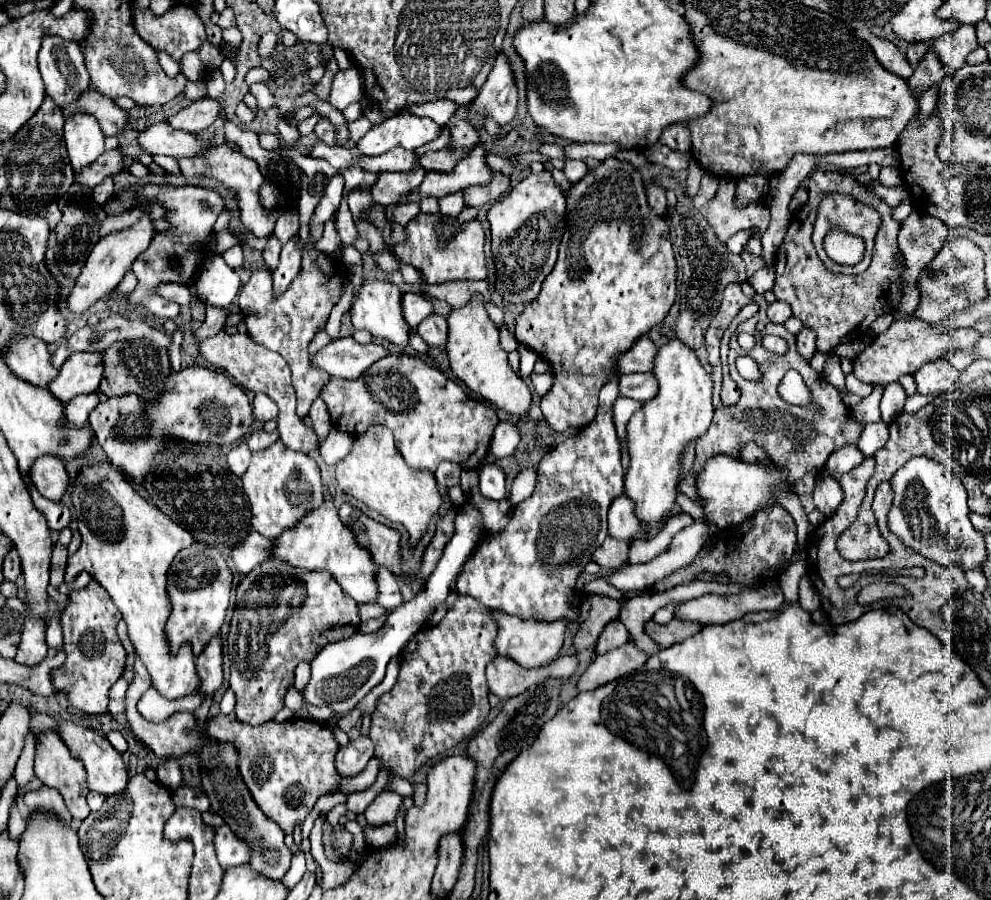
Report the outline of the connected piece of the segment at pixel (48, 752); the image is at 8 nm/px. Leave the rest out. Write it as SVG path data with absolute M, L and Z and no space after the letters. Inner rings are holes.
M47 730L45 734L37 736L37 752L35 752L35 776L49 788L55 788L65 804L67 804L67 810L71 812L73 816L73 822L79 824L81 820L85 820L89 816L89 806L87 806L87 794L89 794L89 788L87 788L87 780L85 780L85 766L81 760L73 758L69 748L65 746L65 742L61 740L59 734Z

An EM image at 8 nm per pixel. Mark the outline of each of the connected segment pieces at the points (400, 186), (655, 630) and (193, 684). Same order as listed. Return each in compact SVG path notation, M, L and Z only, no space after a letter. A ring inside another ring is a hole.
M417 160L415 166L403 174L381 173L377 186L371 190L374 203L389 206L389 204L397 204L397 202L405 200L405 192L409 192L409 188L417 188L417 184L421 184L425 172L427 170Z
M673 618L669 624L657 624L653 620L649 620L645 624L645 632L661 646L661 648L669 648L677 642L687 640L689 636L697 634L703 628L701 622L691 622L691 620L681 620L681 618Z
M107 464L83 470L73 482L73 504L83 536L81 548L68 557L65 582L72 583L79 572L89 572L109 592L115 606L121 610L129 628L129 638L137 658L145 664L153 678L153 688L167 700L193 694L201 686L197 676L195 656L189 642L171 654L165 624L171 616L171 600L167 594L169 566L179 550L189 548L193 536L165 516L157 506L139 496L123 474Z

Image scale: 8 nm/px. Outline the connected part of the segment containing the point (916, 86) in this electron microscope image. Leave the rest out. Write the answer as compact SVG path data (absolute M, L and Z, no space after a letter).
M927 52L925 60L921 60L921 64L915 68L915 74L907 80L909 92L919 98L921 92L937 86L943 76L943 64L937 60L937 56L933 56L933 52Z

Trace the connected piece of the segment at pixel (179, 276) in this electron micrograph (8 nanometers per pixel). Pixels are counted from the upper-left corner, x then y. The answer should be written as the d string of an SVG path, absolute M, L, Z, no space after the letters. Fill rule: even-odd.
M147 186L143 192L139 190L139 200L141 202L161 202L165 208L171 212L167 214L167 220L171 222L171 230L159 232L153 238L153 244L133 262L133 272L137 274L137 288L131 292L129 300L135 304L143 304L153 316L157 318L177 318L181 308L179 304L167 302L165 298L157 296L153 288L161 282L179 282L179 284L189 284L193 276L199 272L203 260L203 248L207 246L211 234L213 234L213 224L223 210L223 200L217 192L205 190L205 188L195 188L195 186L185 186L185 188L171 188L171 186Z

